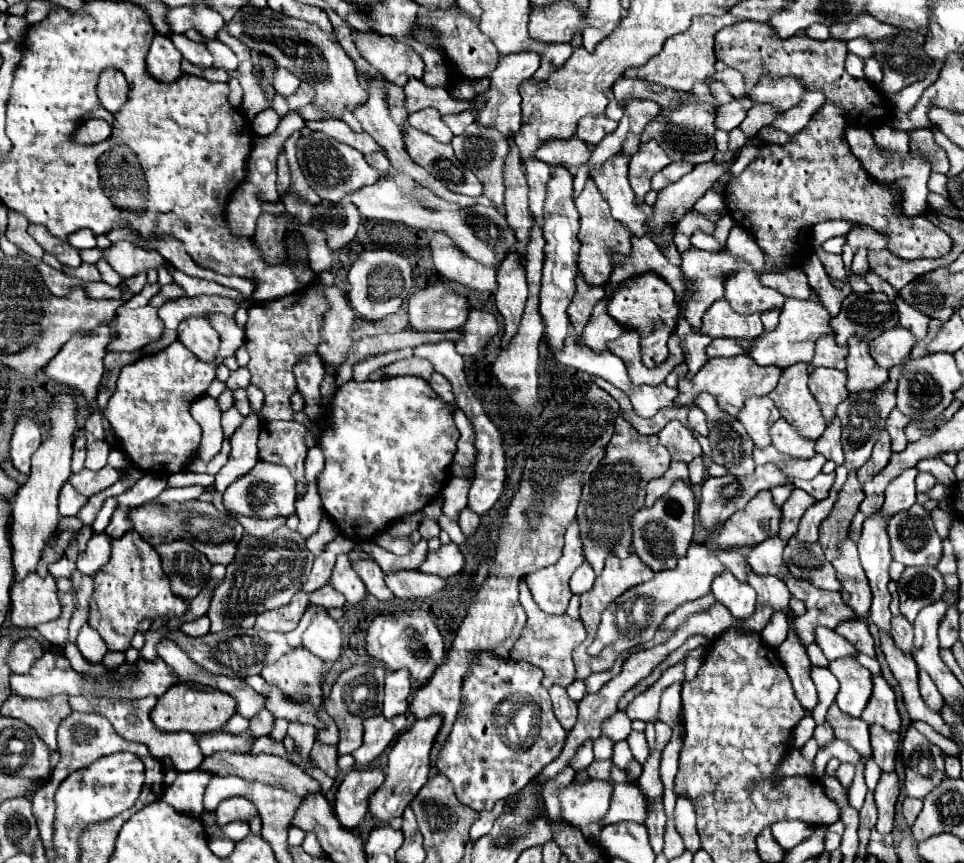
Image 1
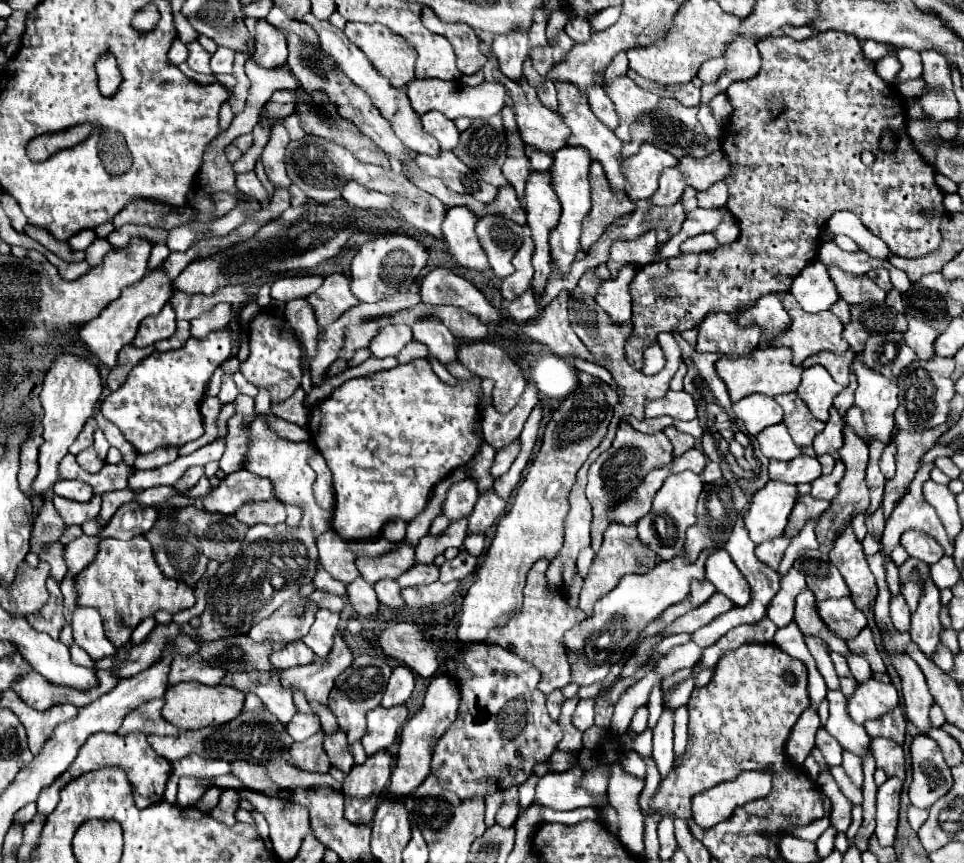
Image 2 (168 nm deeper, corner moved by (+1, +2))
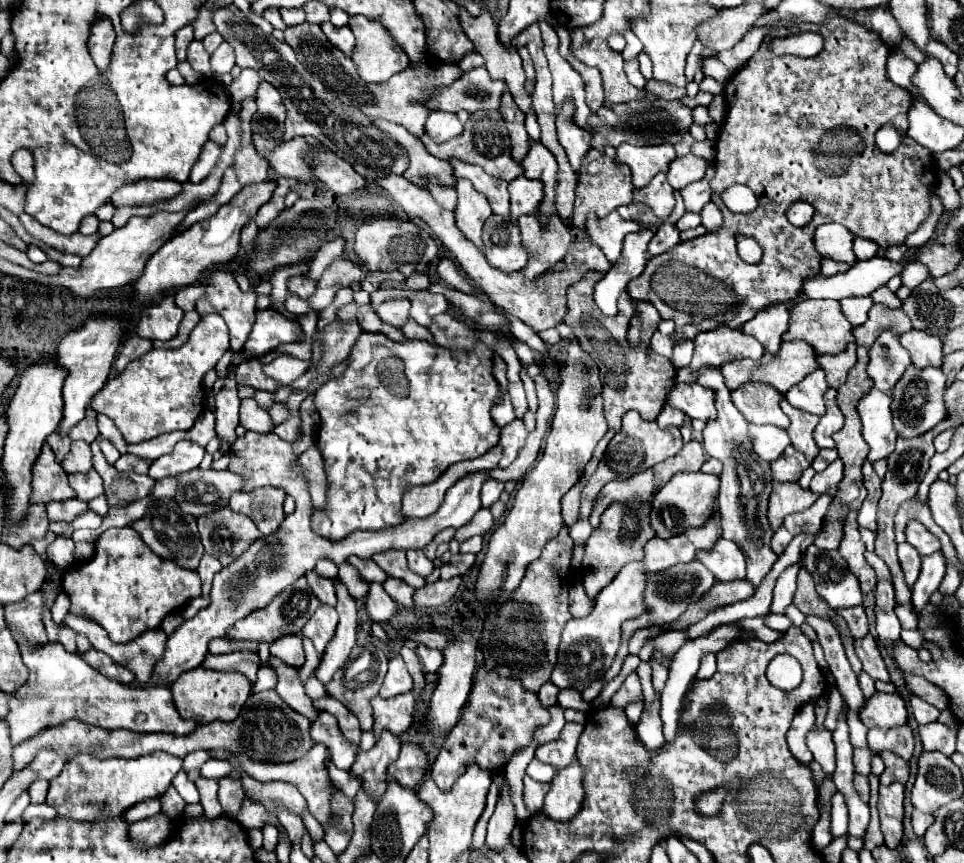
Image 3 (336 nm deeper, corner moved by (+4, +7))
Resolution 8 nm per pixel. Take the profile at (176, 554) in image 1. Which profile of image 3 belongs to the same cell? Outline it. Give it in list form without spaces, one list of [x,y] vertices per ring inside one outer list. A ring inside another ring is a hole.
[[[161,498],[155,500],[149,510],[147,516],[143,516],[141,520],[131,524],[143,538],[143,542],[161,558],[165,560],[173,560],[179,566],[187,568],[187,570],[195,570],[199,566],[199,560],[203,556],[203,544],[199,540],[199,532],[197,532],[197,522],[191,514],[183,512],[181,506],[173,500],[173,498]]]

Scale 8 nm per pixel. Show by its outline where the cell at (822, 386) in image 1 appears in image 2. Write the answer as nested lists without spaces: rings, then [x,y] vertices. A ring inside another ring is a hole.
[[[814,365],[810,369],[804,369],[802,385],[796,393],[808,405],[808,409],[816,419],[828,421],[828,409],[832,407],[834,397],[842,389],[844,387],[838,385],[822,365]]]

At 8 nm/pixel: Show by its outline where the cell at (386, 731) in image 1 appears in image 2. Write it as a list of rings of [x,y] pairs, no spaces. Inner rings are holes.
[[[378,705],[376,709],[372,709],[368,713],[368,731],[362,737],[362,745],[366,753],[374,755],[376,751],[390,747],[400,735],[400,721],[404,725],[406,719],[408,719],[408,711],[404,705],[392,707],[392,709]],[[400,713],[402,713],[402,719],[400,719]]]

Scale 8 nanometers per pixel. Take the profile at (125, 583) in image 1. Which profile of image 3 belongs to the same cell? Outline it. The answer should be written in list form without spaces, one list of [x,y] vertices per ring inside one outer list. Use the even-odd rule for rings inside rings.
[[[129,526],[105,530],[95,542],[93,558],[69,568],[63,574],[61,582],[63,582],[65,594],[71,600],[71,612],[89,616],[93,622],[103,626],[113,642],[129,642],[129,640],[135,640],[141,632],[145,632],[149,628],[159,628],[161,620],[167,614],[179,612],[189,600],[201,596],[201,580],[199,580],[197,572],[185,570],[175,562],[161,560],[161,556],[151,552],[149,546],[143,544],[141,536]]]

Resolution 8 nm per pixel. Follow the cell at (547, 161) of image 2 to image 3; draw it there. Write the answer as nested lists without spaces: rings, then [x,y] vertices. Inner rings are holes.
[[[533,110],[527,114],[525,128],[527,128],[527,134],[529,134],[531,142],[539,142],[539,124],[537,124],[537,118],[535,118],[535,112]]]

